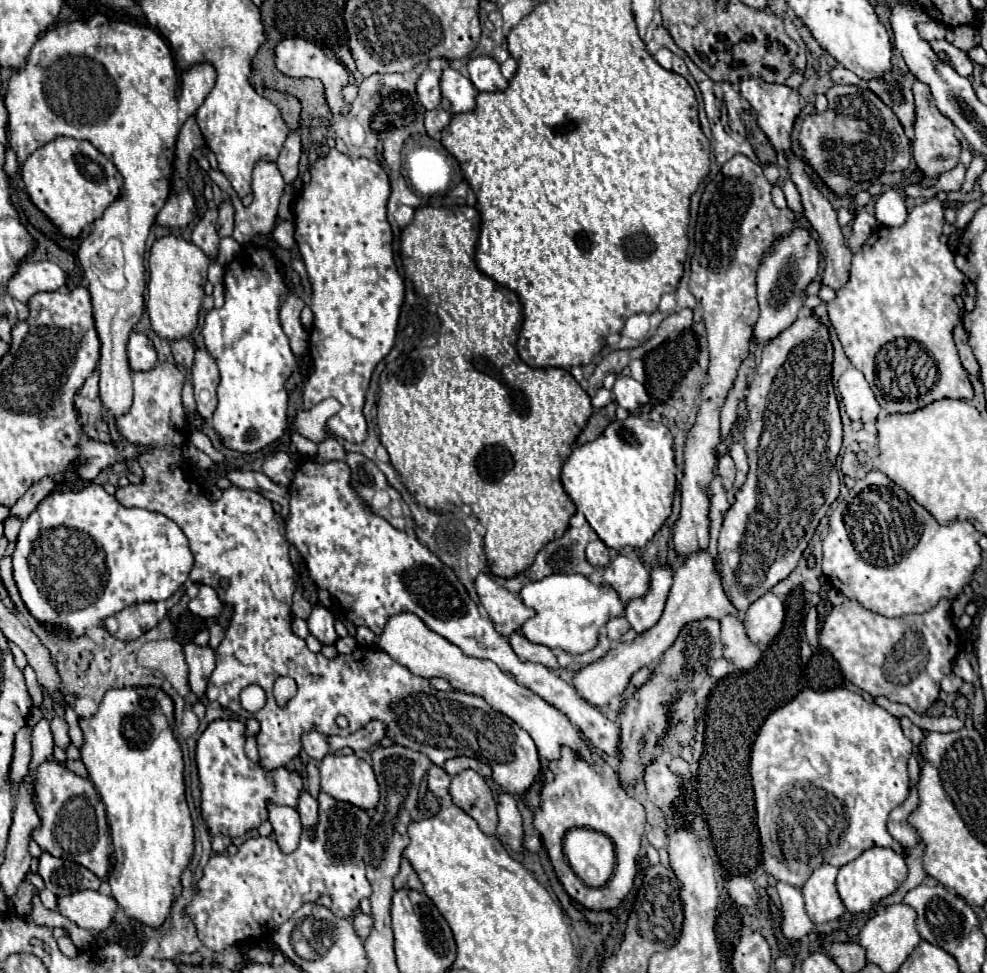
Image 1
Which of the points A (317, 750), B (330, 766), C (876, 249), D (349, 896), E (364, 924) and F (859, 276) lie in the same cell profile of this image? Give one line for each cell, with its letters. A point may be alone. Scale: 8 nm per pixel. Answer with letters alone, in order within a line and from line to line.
A
B
C F
D
E

